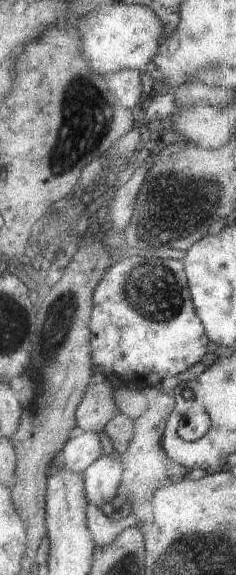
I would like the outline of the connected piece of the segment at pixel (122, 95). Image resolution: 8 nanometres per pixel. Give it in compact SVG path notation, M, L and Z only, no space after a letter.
M123 67L108 78L110 89L116 94L116 98L120 100L120 103L132 109L143 98L143 90L145 88L141 73L142 71L140 69Z

